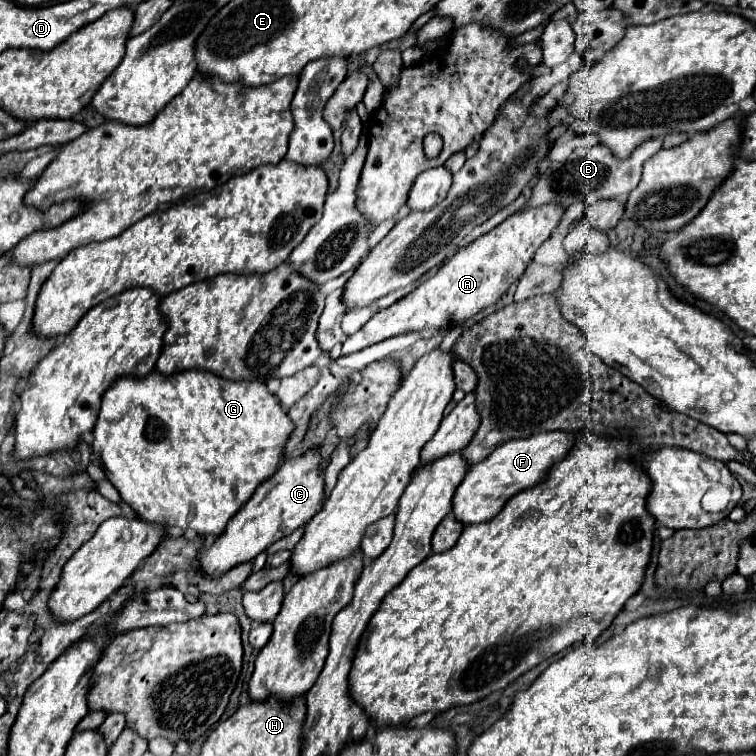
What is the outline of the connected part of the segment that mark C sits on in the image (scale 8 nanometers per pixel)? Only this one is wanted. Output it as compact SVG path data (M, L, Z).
M321 447L307 449L301 457L287 459L277 469L277 473L267 479L247 501L247 505L231 519L223 537L217 537L211 547L199 551L199 565L207 575L219 577L227 569L253 561L261 551L265 551L271 543L291 535L295 529L303 527L317 515L325 501L325 467L321 467Z

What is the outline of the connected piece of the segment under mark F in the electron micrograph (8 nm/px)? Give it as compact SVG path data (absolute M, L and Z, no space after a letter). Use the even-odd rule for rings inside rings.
M547 431L531 435L527 439L513 439L499 445L487 459L471 467L461 485L457 487L453 497L455 519L463 521L463 525L491 521L513 495L543 483L551 467L563 461L569 455L571 447L575 447L577 437L579 433Z

